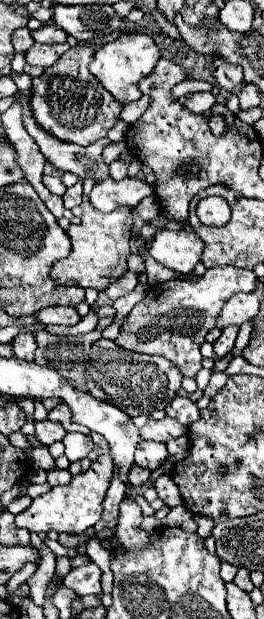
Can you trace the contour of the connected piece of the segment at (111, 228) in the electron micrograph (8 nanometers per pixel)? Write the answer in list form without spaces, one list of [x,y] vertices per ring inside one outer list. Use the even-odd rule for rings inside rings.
[[[92,179],[83,181],[83,198],[81,208],[83,208],[83,222],[79,226],[71,224],[67,234],[71,238],[73,250],[65,260],[59,260],[53,264],[49,276],[57,284],[65,286],[81,286],[81,288],[97,288],[103,290],[109,282],[121,278],[127,270],[127,254],[129,254],[129,240],[133,234],[133,222],[131,222],[131,208],[117,208],[109,214],[95,212],[93,208],[87,206],[87,197],[91,192],[95,182]]]

